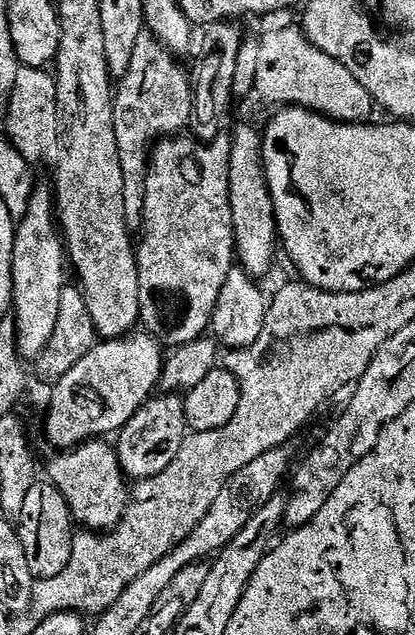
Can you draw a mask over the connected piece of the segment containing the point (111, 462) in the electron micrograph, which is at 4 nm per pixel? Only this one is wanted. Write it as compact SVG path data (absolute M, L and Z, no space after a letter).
M99 439L90 440L70 453L62 454L61 458L50 463L47 475L48 480L64 495L74 520L81 521L82 526L93 531L116 528L129 504L126 480L116 450L105 443Z

